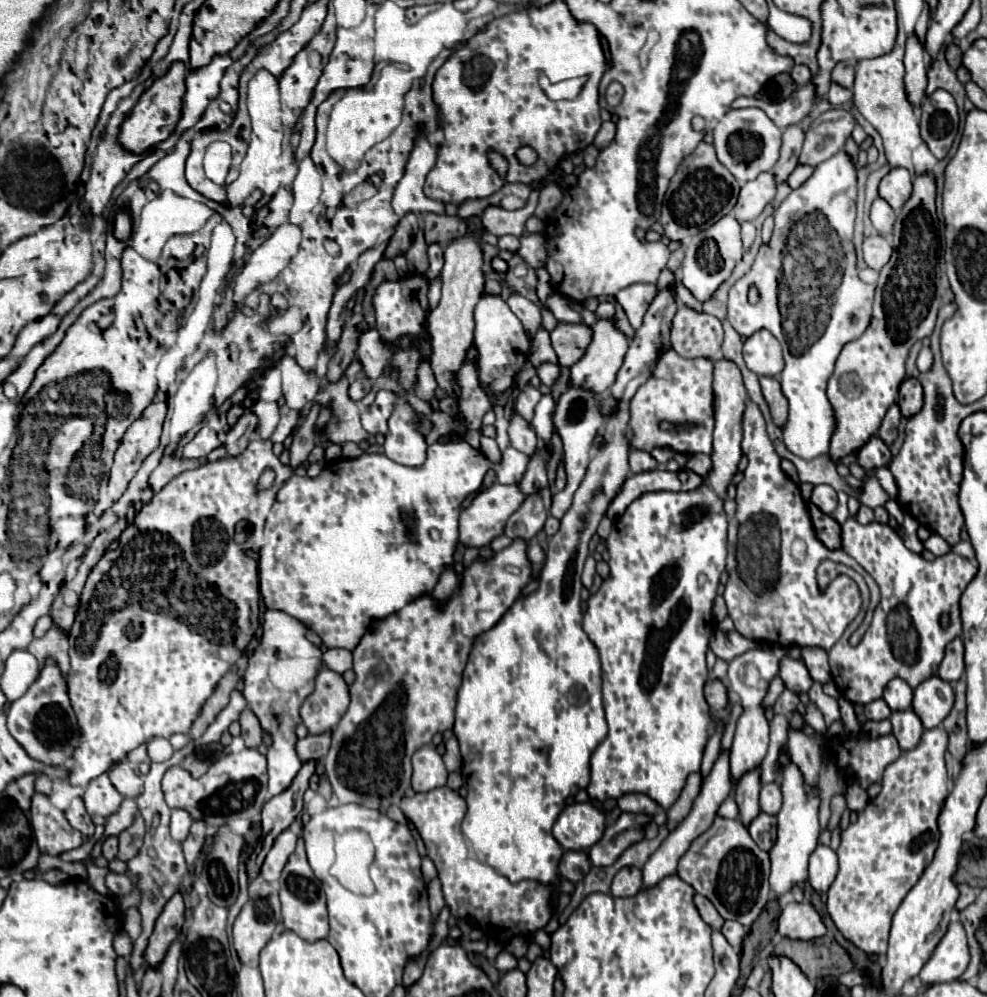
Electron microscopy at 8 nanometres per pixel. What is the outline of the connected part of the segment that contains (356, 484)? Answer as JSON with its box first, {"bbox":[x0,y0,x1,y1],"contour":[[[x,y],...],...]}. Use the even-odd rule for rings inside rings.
{"bbox":[258,442,530,650],"contour":[[[459,442],[459,444],[431,444],[427,448],[427,460],[423,466],[419,468],[409,468],[409,466],[401,466],[393,460],[389,460],[385,454],[369,454],[363,452],[359,458],[339,458],[333,462],[333,466],[323,468],[321,474],[315,478],[303,478],[303,476],[291,476],[283,488],[277,492],[277,500],[267,516],[265,522],[265,544],[259,551],[258,571],[259,571],[259,590],[263,596],[263,602],[269,610],[281,610],[293,618],[297,618],[299,622],[303,622],[307,628],[311,628],[327,648],[345,648],[345,650],[353,650],[359,640],[363,638],[365,632],[369,632],[371,622],[373,620],[383,620],[389,614],[401,610],[405,604],[413,602],[415,598],[421,598],[423,594],[431,594],[441,572],[445,570],[445,566],[453,566],[453,554],[455,554],[455,546],[459,542],[459,514],[461,514],[461,504],[463,500],[473,494],[475,490],[479,490],[483,476],[489,468],[493,468],[499,474],[499,482],[501,484],[515,484],[521,474],[527,468],[527,462],[530,457],[518,452],[514,448],[507,448],[503,454],[501,464],[491,464],[479,450],[471,448],[467,442]],[[431,530],[439,532],[439,540],[431,538]]]}

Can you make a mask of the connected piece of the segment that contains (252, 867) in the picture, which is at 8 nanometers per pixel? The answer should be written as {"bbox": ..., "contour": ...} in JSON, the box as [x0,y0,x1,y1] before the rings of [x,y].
{"bbox":[247,760,317,878],"contour":[[[315,760],[305,762],[303,768],[299,770],[299,774],[293,778],[291,786],[287,790],[283,790],[281,794],[273,796],[263,806],[263,836],[247,864],[251,878],[255,878],[259,874],[263,858],[269,852],[269,848],[273,846],[273,840],[301,816],[303,794],[309,786],[309,778],[315,774],[315,766],[317,766]]]}

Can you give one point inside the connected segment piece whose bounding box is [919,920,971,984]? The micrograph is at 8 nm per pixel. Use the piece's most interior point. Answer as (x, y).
(949, 960)

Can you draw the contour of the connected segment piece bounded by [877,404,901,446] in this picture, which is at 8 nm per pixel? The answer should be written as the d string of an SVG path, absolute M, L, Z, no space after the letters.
M893 404L893 406L887 410L887 414L885 414L885 418L883 418L883 424L881 424L879 432L877 432L879 438L881 438L887 446L891 446L891 444L895 442L895 438L897 438L897 426L899 426L899 420L901 420L899 406Z

